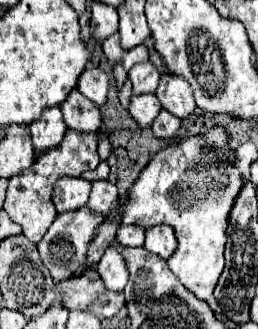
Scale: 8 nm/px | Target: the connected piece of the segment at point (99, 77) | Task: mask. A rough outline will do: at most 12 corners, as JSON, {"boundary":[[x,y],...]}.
{"boundary":[[84,69],[78,91],[96,105],[106,103],[106,73]]}

